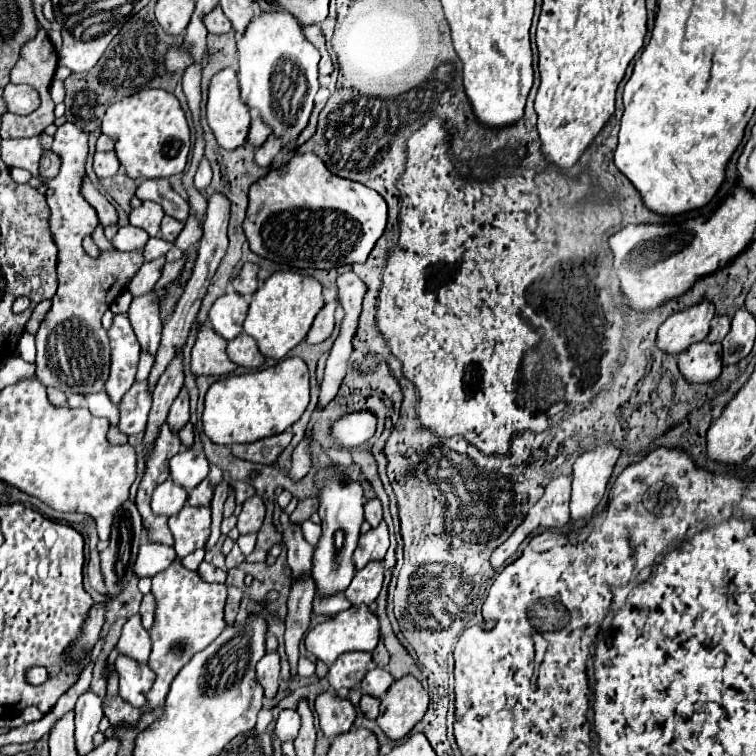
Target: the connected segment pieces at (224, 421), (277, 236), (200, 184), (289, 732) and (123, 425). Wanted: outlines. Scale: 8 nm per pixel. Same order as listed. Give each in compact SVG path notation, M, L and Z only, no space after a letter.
M291 357L265 371L231 375L213 383L205 395L203 431L217 445L255 443L283 433L309 405L309 371L303 359Z
M313 153L295 155L287 165L271 169L249 189L249 209L243 221L243 231L249 249L269 261L295 269L333 269L339 265L365 263L373 243L383 235L387 225L387 203L383 197L355 181L333 175L323 161Z
M203 157L197 167L197 173L195 173L195 187L199 191L203 191L209 187L209 183L211 183L211 167L209 167L209 161Z
M293 709L281 711L281 715L279 715L279 719L277 719L275 735L277 735L281 741L293 741L293 739L297 739L297 731L299 731L299 727L301 727L299 721L301 721L301 719L299 719L297 711L293 711Z
M147 381L135 383L123 397L119 411L121 411L121 421L119 421L119 431L125 435L135 435L145 431L147 415L151 407L151 391Z

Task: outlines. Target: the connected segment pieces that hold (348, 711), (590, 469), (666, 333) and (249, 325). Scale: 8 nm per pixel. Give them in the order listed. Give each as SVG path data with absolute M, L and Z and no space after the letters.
M325 691L315 699L315 711L319 715L321 731L329 739L333 739L341 733L347 733L357 715L357 711L349 699L341 699L331 691Z
M611 443L581 453L573 463L571 519L589 517L601 501L621 449Z
M711 301L701 303L673 313L661 327L657 335L657 347L665 353L681 353L689 345L703 341L709 333L711 319L715 317L715 307Z
M277 271L259 287L249 305L249 313L243 325L243 331L251 335L259 351L265 357L283 359L297 343L301 343L315 319L315 315L323 307L323 293L321 283L307 274L299 271Z

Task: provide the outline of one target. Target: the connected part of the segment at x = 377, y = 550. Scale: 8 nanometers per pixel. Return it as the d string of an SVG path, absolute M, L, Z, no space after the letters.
M381 521L379 527L369 529L365 535L359 537L359 545L355 549L353 561L357 569L363 569L369 561L381 561L389 547L389 531L387 523Z

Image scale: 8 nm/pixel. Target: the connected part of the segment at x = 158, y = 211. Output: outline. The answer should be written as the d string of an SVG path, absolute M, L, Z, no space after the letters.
M143 201L143 205L141 205L139 209L133 209L133 211L129 213L129 225L141 227L143 231L149 233L149 237L157 237L163 215L165 215L165 213L163 213L163 209L161 209L159 203Z

